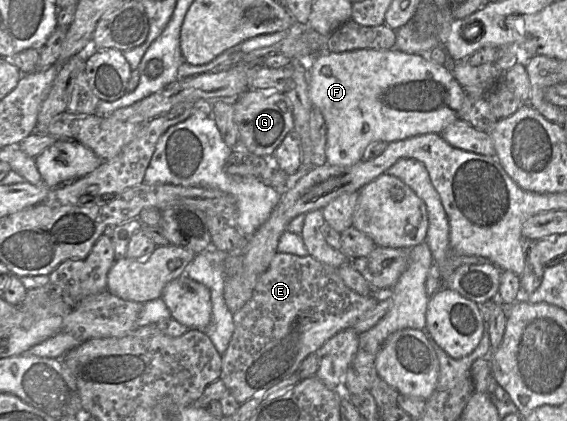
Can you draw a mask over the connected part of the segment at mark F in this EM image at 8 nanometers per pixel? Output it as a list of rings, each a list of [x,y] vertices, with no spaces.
[[[368,48],[317,54],[308,62],[308,91],[313,108],[322,113],[326,123],[327,164],[339,167],[352,166],[363,160],[365,149],[375,142],[391,143],[428,133],[440,134],[459,118],[466,96],[447,66],[419,54]]]

